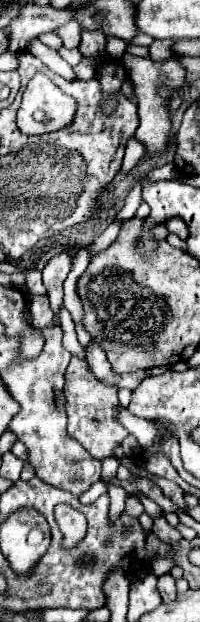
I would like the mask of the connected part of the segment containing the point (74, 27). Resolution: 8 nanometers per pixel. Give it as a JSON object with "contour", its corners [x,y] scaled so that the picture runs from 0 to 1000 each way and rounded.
{"contour":[[[340,35],[280,48],[280,55],[320,64],[330,77],[390,77],[400,74],[400,42],[390,35]]]}

